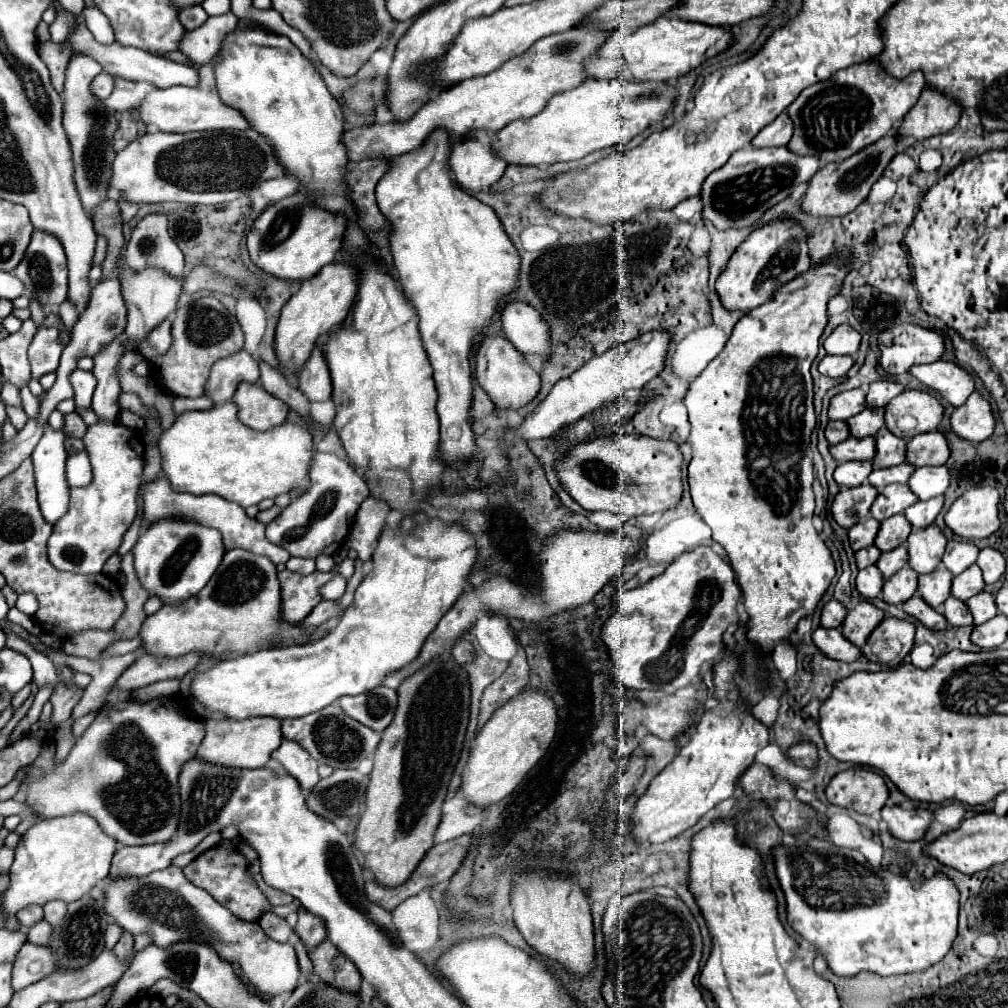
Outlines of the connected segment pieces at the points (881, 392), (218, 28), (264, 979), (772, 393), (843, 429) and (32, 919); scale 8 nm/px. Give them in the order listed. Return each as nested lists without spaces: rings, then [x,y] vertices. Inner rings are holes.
[[[876,380],[870,384],[866,394],[866,408],[882,408],[886,406],[894,396],[898,396],[904,390],[902,384],[894,380]]]
[[[228,12],[224,16],[212,16],[208,18],[198,30],[188,32],[186,40],[178,44],[180,52],[190,58],[196,66],[204,66],[212,62],[212,58],[218,54],[218,48],[228,32],[232,32],[238,26],[238,18]]]
[[[170,866],[166,870],[158,870],[152,872],[150,876],[142,876],[142,880],[110,880],[108,878],[108,886],[104,888],[104,908],[110,916],[116,918],[132,918],[132,920],[154,920],[154,944],[156,946],[170,946],[174,942],[180,940],[198,940],[198,942],[206,942],[212,948],[216,948],[216,952],[220,954],[220,958],[228,960],[228,962],[238,962],[240,968],[244,970],[244,974],[248,976],[250,984],[254,984],[254,988],[258,988],[260,992],[268,992],[272,996],[280,996],[284,992],[292,992],[298,984],[298,960],[296,960],[296,952],[290,944],[280,944],[276,940],[270,940],[258,922],[244,922],[240,918],[236,918],[232,912],[228,912],[228,908],[224,908],[222,904],[218,904],[214,898],[210,898],[210,894],[206,894],[202,888],[194,886],[182,872],[182,868]]]
[[[824,264],[784,284],[768,304],[744,314],[736,322],[724,350],[706,366],[702,376],[692,382],[684,398],[690,422],[688,444],[692,448],[688,486],[694,508],[710,526],[712,540],[726,550],[746,596],[746,612],[750,616],[748,638],[760,644],[764,652],[772,652],[780,640],[790,640],[798,620],[814,612],[836,574],[830,550],[812,524],[814,468],[806,450],[816,426],[810,366],[818,354],[820,336],[828,322],[826,302],[838,294],[844,276],[844,264]],[[774,380],[802,380],[803,384],[774,384]]]
[[[830,420],[828,426],[824,428],[824,436],[826,436],[826,440],[828,440],[830,444],[844,442],[844,440],[850,436],[848,424],[846,424],[846,422],[834,422],[834,420]]]
[[[30,906],[30,908],[22,908],[22,912],[18,912],[18,920],[30,928],[32,924],[36,924],[38,920],[42,920],[42,906]]]

